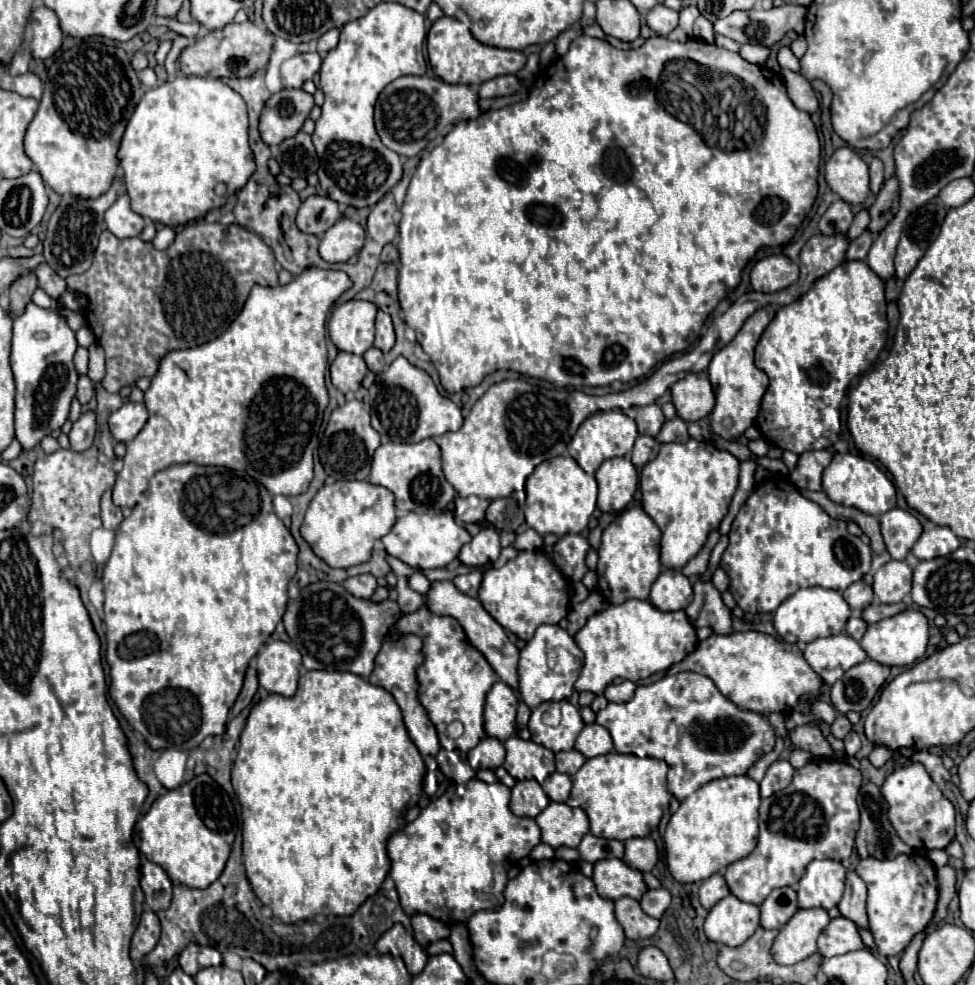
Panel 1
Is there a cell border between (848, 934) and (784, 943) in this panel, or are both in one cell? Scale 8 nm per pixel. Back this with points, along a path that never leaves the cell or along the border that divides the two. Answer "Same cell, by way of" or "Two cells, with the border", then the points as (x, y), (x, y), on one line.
Two cells, with the border (817, 952), (818, 937), (822, 934), (822, 931), (825, 931), (825, 928), (828, 926), (828, 923), (830, 923), (831, 919)

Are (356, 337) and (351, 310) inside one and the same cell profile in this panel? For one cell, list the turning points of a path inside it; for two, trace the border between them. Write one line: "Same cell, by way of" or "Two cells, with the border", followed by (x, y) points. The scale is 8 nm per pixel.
Same cell, by way of (355, 337)

